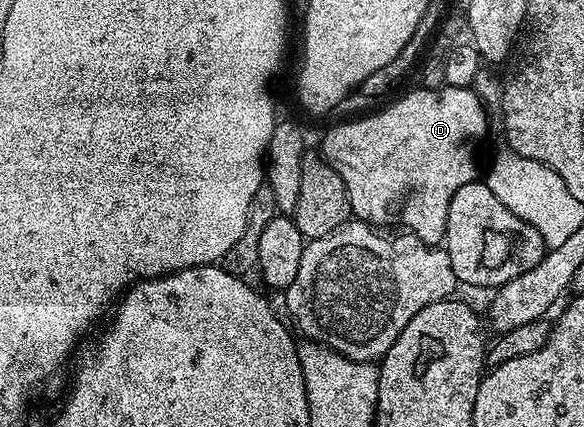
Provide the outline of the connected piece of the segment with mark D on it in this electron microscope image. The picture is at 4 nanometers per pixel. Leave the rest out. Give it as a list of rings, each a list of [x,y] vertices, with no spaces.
[[[465,86],[416,89],[400,102],[385,107],[380,114],[333,127],[323,138],[321,155],[344,181],[350,213],[358,221],[366,222],[372,228],[399,226],[395,228],[416,234],[425,244],[439,246],[449,220],[449,204],[453,196],[457,196],[457,188],[476,181],[475,142],[481,141],[487,134],[487,110],[474,94],[474,89]]]

